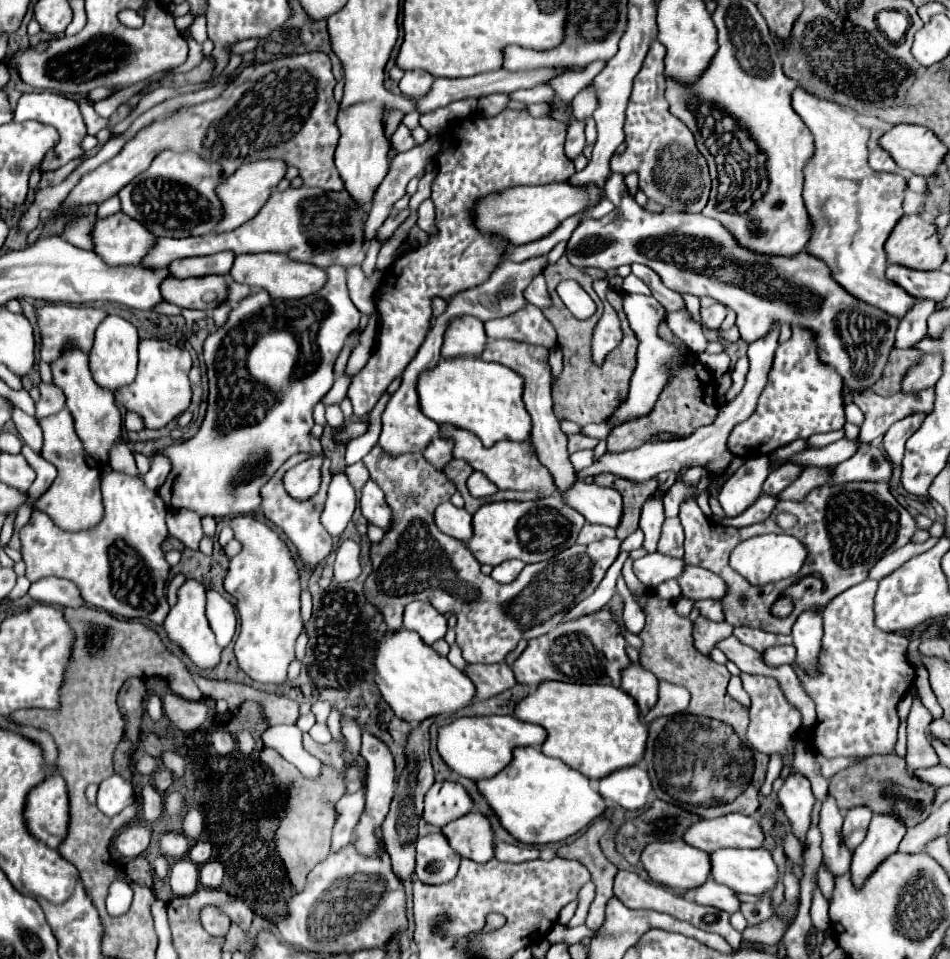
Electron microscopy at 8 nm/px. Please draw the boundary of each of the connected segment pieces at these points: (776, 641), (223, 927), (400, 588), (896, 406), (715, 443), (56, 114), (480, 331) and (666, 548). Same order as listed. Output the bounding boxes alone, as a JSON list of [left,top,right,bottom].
[[734,627,792,653],[200,907,230,937],[362,445,622,663],[852,387,934,443],[594,323,780,481],[14,91,86,173],[442,317,486,357],[658,517,684,559]]

